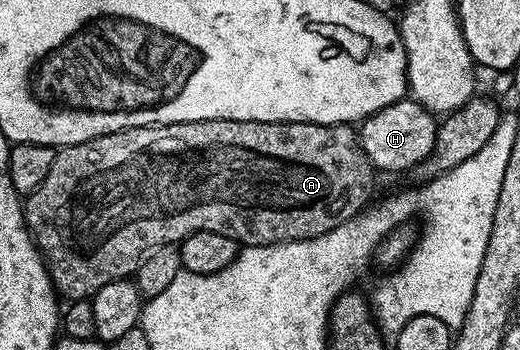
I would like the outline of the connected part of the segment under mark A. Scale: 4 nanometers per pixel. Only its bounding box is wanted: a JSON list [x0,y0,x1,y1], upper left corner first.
[24,118,375,302]

